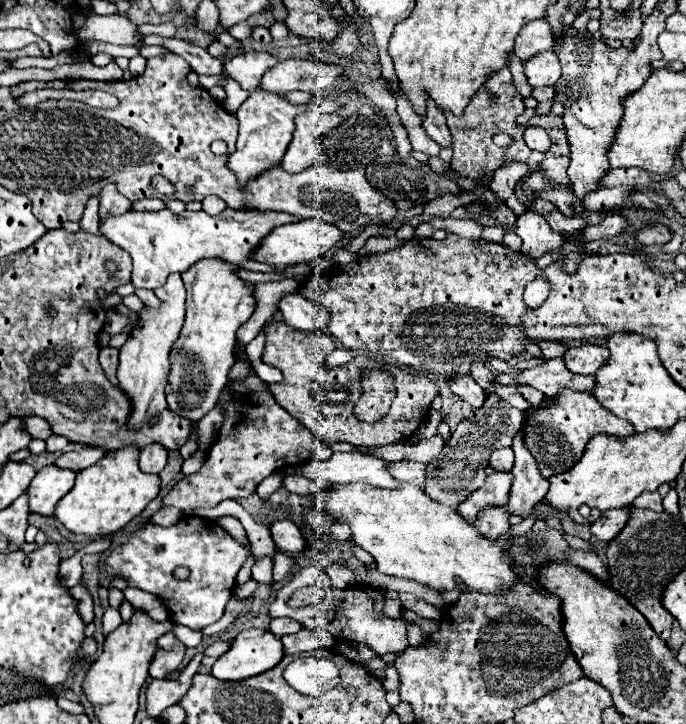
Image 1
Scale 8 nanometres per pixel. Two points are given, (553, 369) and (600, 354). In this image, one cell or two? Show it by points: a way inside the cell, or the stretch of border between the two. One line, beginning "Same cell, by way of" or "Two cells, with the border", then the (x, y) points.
Two cells, with the border (562, 357), (565, 366), (573, 374), (580, 374), (583, 376), (594, 375)

